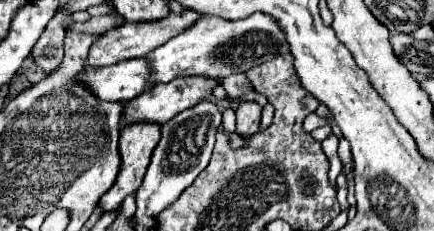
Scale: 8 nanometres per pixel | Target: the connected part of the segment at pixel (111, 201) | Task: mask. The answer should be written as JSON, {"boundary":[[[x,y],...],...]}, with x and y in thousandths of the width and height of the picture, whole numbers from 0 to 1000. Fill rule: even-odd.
{"boundary":[[[302,537],[279,563],[274,589],[279,727],[256,823],[237,840],[237,857],[228,857],[228,900],[237,918],[274,909],[283,857],[316,831],[366,597],[371,597],[366,537],[320,537],[320,545]]]}

